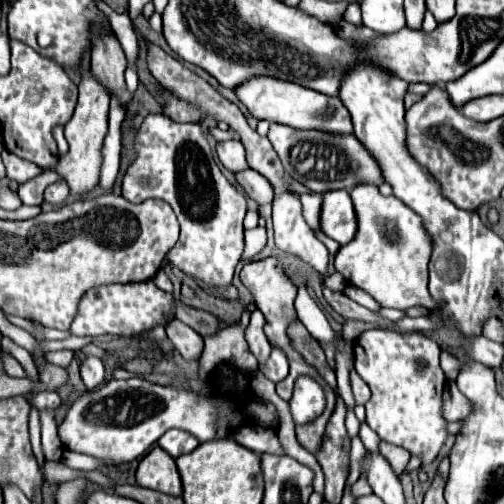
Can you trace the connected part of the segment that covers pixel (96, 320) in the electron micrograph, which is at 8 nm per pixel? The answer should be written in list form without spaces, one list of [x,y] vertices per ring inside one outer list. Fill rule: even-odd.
[[[152,280],[134,284],[110,284],[90,290],[82,302],[78,316],[74,318],[70,332],[74,336],[102,336],[102,334],[140,334],[156,326],[166,326],[172,318],[174,296],[160,290]]]

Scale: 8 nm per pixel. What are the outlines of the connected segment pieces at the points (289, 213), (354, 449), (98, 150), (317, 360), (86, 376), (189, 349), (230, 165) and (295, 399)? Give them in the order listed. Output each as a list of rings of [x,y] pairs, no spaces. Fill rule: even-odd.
[[[284,194],[272,204],[274,220],[274,244],[298,256],[302,262],[310,264],[320,276],[326,276],[328,250],[314,236],[312,228],[302,218],[302,204],[296,194]]]
[[[359,437],[351,441],[350,450],[350,470],[346,481],[346,486],[353,485],[361,475],[361,462],[366,453],[366,449]]]
[[[82,72],[82,80],[80,80],[80,96],[78,96],[78,106],[74,110],[74,116],[68,120],[66,128],[64,128],[64,136],[68,140],[68,154],[60,158],[56,172],[68,182],[70,186],[70,194],[74,196],[86,196],[90,194],[98,182],[100,182],[100,166],[102,166],[102,146],[104,146],[104,138],[108,134],[108,92],[104,92],[104,88],[100,88],[100,84],[96,84],[96,80],[92,80],[90,72]]]
[[[294,320],[288,330],[286,330],[288,338],[290,338],[290,344],[296,352],[300,352],[300,356],[318,370],[318,374],[328,382],[328,386],[336,392],[336,374],[334,370],[328,366],[326,362],[326,356],[320,348],[320,344],[310,336],[310,332],[304,328],[304,324],[300,320]]]
[[[88,356],[88,358],[82,362],[80,374],[82,374],[82,380],[84,380],[86,388],[88,388],[88,390],[96,390],[98,386],[104,384],[106,368],[104,368],[104,364],[102,364],[100,358],[96,358],[96,356]]]
[[[172,320],[168,326],[166,326],[166,334],[170,338],[170,342],[174,344],[174,350],[180,352],[180,356],[188,362],[192,360],[198,360],[198,356],[202,354],[202,348],[204,348],[204,342],[202,338],[186,324],[182,324],[180,320]]]
[[[240,140],[218,142],[216,144],[216,154],[218,154],[222,166],[228,168],[228,170],[232,170],[232,172],[240,172],[240,170],[248,168],[246,152],[244,152],[244,146],[240,144]]]
[[[308,376],[296,380],[294,396],[290,400],[290,412],[296,424],[312,422],[324,410],[324,392],[318,382]]]

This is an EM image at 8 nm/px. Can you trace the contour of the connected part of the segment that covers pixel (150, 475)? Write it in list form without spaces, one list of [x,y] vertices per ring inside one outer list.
[[[160,446],[152,448],[138,464],[136,482],[144,488],[158,490],[170,496],[182,494],[182,482],[174,458],[168,456]]]

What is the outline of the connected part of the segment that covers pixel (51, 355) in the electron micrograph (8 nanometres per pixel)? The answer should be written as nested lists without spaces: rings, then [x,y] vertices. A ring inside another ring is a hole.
[[[60,350],[60,352],[48,352],[46,356],[48,356],[48,360],[50,360],[52,364],[68,366],[68,364],[72,362],[72,358],[74,358],[74,352],[72,352],[72,350]]]

